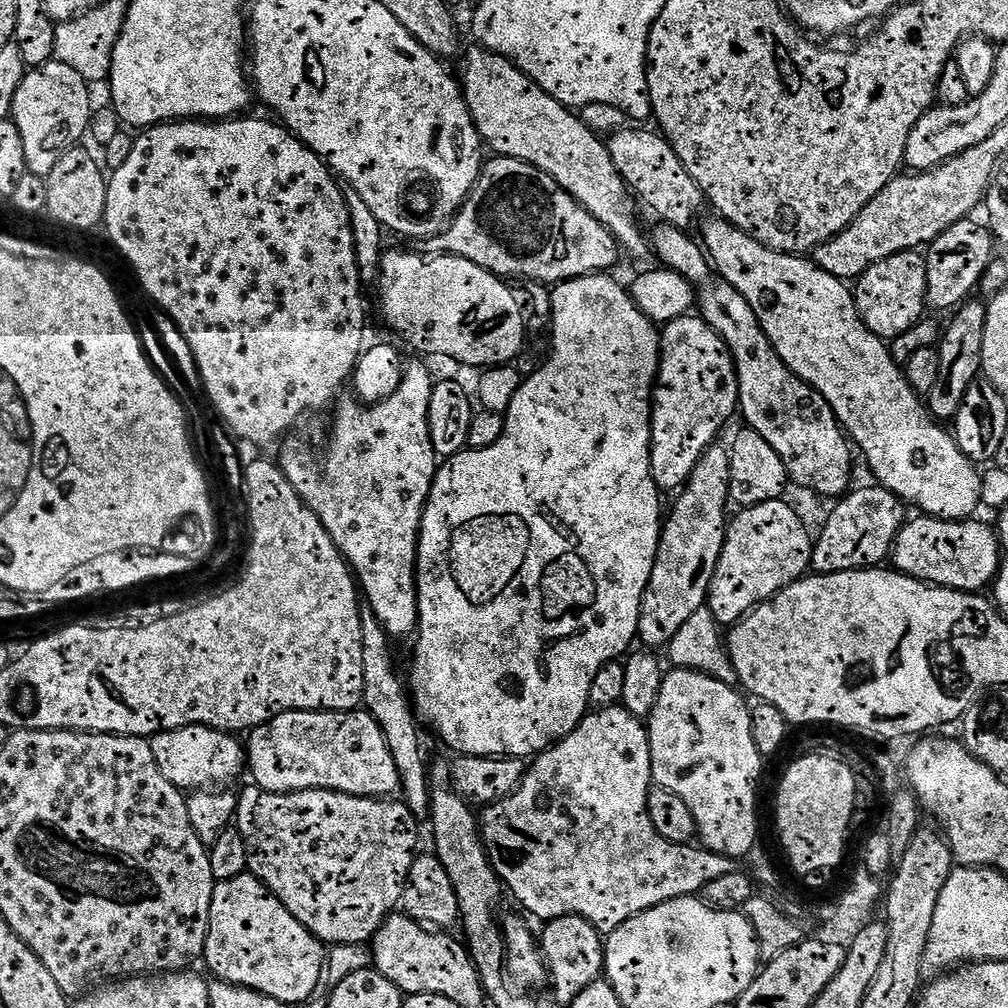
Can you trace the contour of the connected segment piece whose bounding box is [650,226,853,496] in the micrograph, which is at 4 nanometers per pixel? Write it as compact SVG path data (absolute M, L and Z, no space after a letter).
M667 226L660 228L658 232L651 233L650 236L653 251L657 252L661 262L664 263L661 265L665 269L677 272L683 276L684 281L695 288L699 311L702 310L704 314L703 323L707 327L713 328L723 338L732 355L732 361L736 364L738 386L740 387L738 412L741 417L744 415L743 423L758 434L762 434L762 438L766 438L766 442L770 442L770 446L774 446L774 450L778 450L788 471L788 479L795 487L797 484L798 487L805 488L808 492L817 492L820 496L842 495L852 480L853 449L850 447L849 437L837 422L826 398L822 398L822 394L815 392L805 380L796 377L784 365L782 358L778 358L770 338L766 338L766 334L758 322L756 311L748 305L746 298L742 298L742 294L738 294L738 290L734 290L734 286L730 286L730 282L721 280L716 275L705 249L697 241L696 245L688 237L687 231Z

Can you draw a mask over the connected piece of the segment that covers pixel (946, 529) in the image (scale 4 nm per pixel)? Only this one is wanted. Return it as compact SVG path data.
M919 518L911 521L910 527L901 535L895 549L895 571L921 580L924 584L930 584L938 588L953 588L956 592L969 594L983 593L983 588L993 583L997 572L1000 571L1000 542L995 531L992 532L984 524L977 522L951 522L949 520L937 520L935 518Z

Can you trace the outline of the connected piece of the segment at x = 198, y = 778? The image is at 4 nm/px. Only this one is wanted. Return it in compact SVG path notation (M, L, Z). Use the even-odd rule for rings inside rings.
M181 730L161 735L154 744L158 770L185 794L211 789L208 788L211 784L220 784L223 780L236 780L246 768L245 745L236 740L239 739L235 735L211 730Z

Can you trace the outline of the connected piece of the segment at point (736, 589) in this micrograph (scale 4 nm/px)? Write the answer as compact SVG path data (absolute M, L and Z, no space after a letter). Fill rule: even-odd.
M795 511L780 512L765 524L756 524L745 536L733 535L725 543L716 580L712 584L710 612L716 623L721 626L739 625L749 615L747 612L751 608L764 603L767 605L771 596L790 587L807 568L811 569L814 540L808 535L810 529L800 521Z

